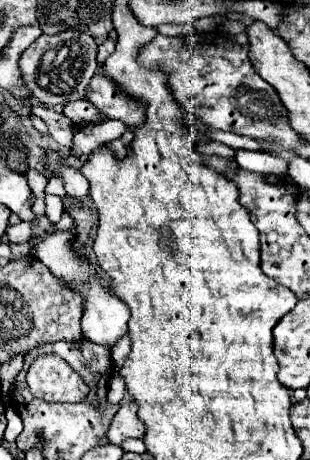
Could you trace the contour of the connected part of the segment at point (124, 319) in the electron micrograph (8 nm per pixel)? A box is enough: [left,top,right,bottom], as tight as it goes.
[32,231,130,349]

